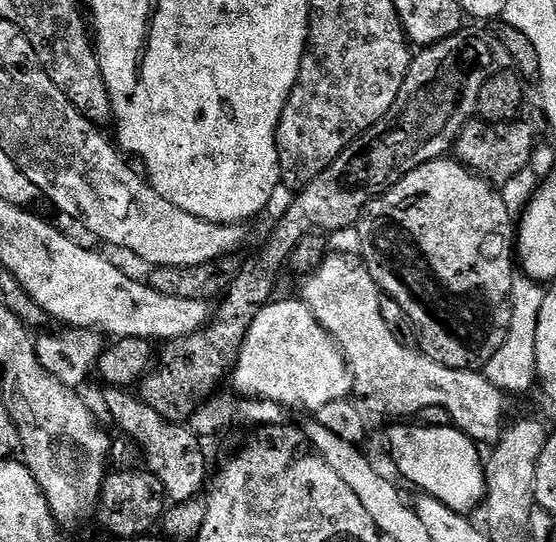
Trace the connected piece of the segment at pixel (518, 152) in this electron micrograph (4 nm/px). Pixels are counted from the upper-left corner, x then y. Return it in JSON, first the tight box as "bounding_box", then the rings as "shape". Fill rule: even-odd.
{"bounding_box":[452,120,536,188],"shape":[[[471,120],[462,127],[462,133],[458,135],[458,140],[452,147],[452,154],[472,173],[491,186],[500,188],[508,180],[512,180],[516,172],[527,169],[535,145],[536,138],[531,126],[522,123],[522,120],[505,124]]]}

